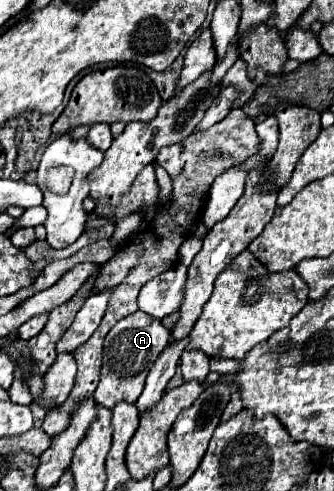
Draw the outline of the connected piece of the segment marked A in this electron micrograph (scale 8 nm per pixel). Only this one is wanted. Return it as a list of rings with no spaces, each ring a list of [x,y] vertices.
[[[135,312],[125,320],[119,320],[105,338],[103,346],[103,368],[101,380],[95,390],[95,402],[113,408],[117,402],[135,402],[141,396],[141,388],[145,388],[145,372],[153,366],[153,360],[163,352],[169,344],[169,332],[165,326],[145,312]]]

